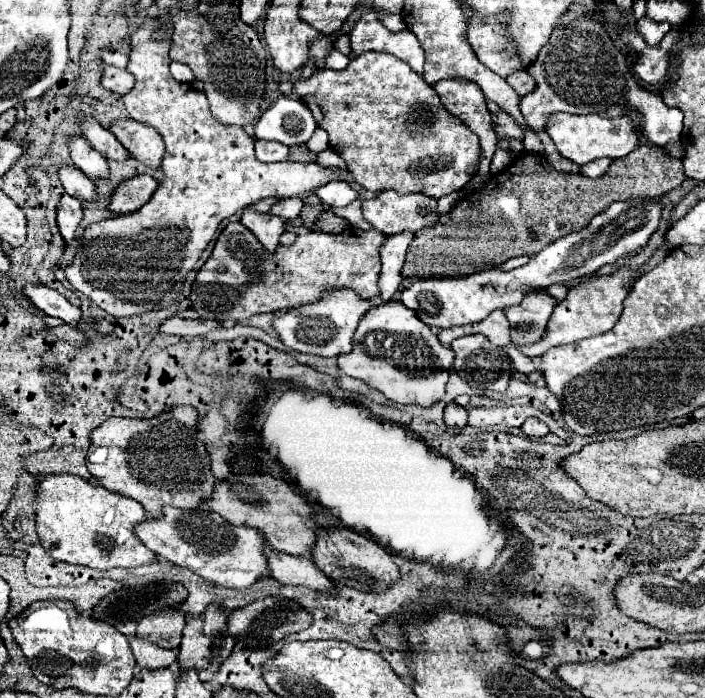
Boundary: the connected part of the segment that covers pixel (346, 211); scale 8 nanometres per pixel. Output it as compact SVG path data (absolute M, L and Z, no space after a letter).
M355 200L355 202L351 202L349 206L345 206L345 208L331 208L337 216L341 216L341 218L345 218L345 220L349 220L355 228L363 228L363 230L369 230L371 228L371 224L363 218L363 214L361 214L361 200Z

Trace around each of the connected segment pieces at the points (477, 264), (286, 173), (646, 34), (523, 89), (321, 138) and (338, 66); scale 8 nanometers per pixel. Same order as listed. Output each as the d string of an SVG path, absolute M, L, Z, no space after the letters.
M643 144L633 154L627 154L615 162L611 162L609 170L601 178L587 178L583 174L559 172L555 170L543 154L527 154L521 152L505 170L493 174L487 186L479 192L471 192L463 196L451 210L439 218L439 222L431 228L423 228L415 234L413 242L407 250L407 260L403 266L405 278L457 278L473 272L481 272L485 268L495 268L509 258L515 256L533 256L557 238L563 238L571 232L581 230L591 222L595 214L605 210L615 200L629 198L659 198L665 192L677 188L685 180L683 164L677 158L669 158L663 148Z
M147 18L135 34L131 34L131 52L127 70L135 76L135 86L123 96L123 104L133 120L153 126L165 140L165 156L161 162L161 182L151 200L137 212L113 216L91 224L79 236L79 246L73 262L65 268L65 276L75 290L85 294L101 310L111 316L133 316L139 310L151 310L151 302L135 302L123 298L115 290L107 290L99 278L111 270L115 246L131 246L139 234L147 230L179 230L183 238L183 270L195 266L201 252L213 238L217 226L237 210L255 204L261 198L303 198L317 186L335 180L335 168L321 168L317 162L279 162L263 164L255 158L255 140L241 126L223 126L209 112L209 102L193 84L177 82L169 72L171 32L165 38L155 38L155 32L165 24L157 18Z
M641 18L637 22L637 28L641 32L641 36L651 44L651 46L657 46L661 42L661 38L671 30L671 24L669 22L651 22L649 18Z
M517 70L515 74L507 76L507 82L511 84L511 88L515 88L515 92L519 96L525 96L527 92L531 92L535 88L535 82L533 78L527 74L527 70Z
M317 128L317 130L315 130L315 134L311 136L311 140L307 142L307 148L309 148L311 152L315 152L315 154L319 154L319 152L327 150L327 148L329 148L327 132L325 132L325 130L321 130L321 128Z
M331 50L331 54L327 56L325 68L331 68L331 70L343 70L347 64L349 64L349 58L347 58L347 56L343 56L339 50Z

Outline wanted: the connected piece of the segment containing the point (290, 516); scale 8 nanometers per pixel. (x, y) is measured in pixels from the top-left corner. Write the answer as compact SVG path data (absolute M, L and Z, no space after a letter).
M231 474L219 482L205 500L211 512L217 512L235 526L251 526L265 536L265 542L279 552L305 556L315 546L315 530L311 526L311 508L307 500L293 492L287 482L269 474Z

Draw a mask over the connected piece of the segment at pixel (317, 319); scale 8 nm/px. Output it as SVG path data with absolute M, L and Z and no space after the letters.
M347 288L333 290L313 304L303 304L299 308L279 312L275 316L273 328L277 330L281 342L295 352L307 352L307 354L317 354L327 358L339 356L343 352L351 352L353 334L359 326L359 320L365 316L369 308L371 308L371 302L359 298L359 294L355 294L353 290L347 290Z

